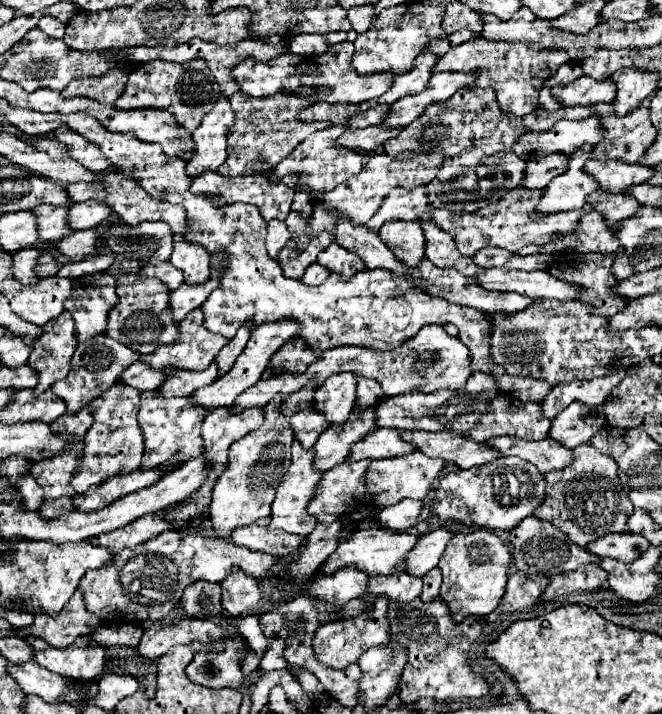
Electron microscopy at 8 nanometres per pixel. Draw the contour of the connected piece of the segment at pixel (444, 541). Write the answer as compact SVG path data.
M438 527L434 531L428 531L422 535L420 543L412 549L412 555L408 555L408 573L410 575L426 575L430 569L434 569L450 543L450 539L456 533L448 527Z

